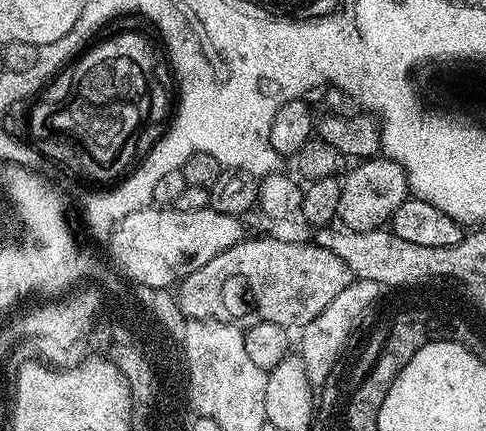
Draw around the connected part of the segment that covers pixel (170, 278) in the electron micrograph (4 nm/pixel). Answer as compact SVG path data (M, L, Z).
M147 206L114 225L108 236L112 260L134 284L143 284L146 290L166 290L169 284L177 285L181 276L200 270L216 254L224 254L224 250L239 244L244 238L242 223L239 217L220 214L209 206L187 212Z

